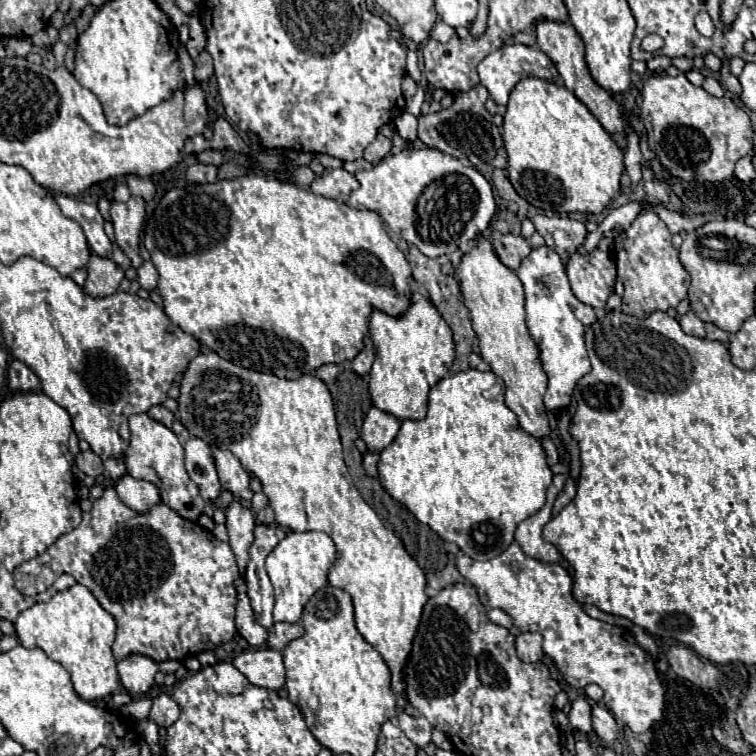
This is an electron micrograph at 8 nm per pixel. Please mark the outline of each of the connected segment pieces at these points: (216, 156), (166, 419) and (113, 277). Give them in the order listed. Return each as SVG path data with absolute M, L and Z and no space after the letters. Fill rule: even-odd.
M205 150L205 152L201 152L201 154L197 156L197 162L201 162L201 164L221 166L221 162L223 162L223 154L217 152L217 150Z
M153 406L153 408L149 408L149 412L147 412L153 420L157 420L157 422L161 422L161 424L165 424L165 426L171 426L173 424L173 414L165 408L165 406Z
M91 254L87 272L89 272L89 276L87 276L83 290L95 298L115 294L119 290L121 280L125 278L123 268L119 268L111 258L103 258L97 254Z

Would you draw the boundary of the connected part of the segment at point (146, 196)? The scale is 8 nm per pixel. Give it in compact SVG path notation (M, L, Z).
M127 176L125 178L131 194L141 196L145 202L151 202L155 196L155 184L149 178L137 178L137 176Z

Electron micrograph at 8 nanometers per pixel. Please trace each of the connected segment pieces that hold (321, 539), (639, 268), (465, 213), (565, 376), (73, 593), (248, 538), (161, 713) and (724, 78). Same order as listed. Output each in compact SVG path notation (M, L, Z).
M289 532L267 556L267 574L275 588L273 622L299 622L307 600L327 584L327 574L335 560L335 544L325 532Z
M643 206L633 224L615 238L613 260L617 266L617 278L623 282L627 292L621 296L621 308L627 314L647 318L657 310L667 312L669 308L675 308L683 298L687 298L691 282L689 274L679 262L679 252L671 246L671 232L651 208Z
M403 148L371 170L359 170L355 178L359 188L351 192L347 204L379 212L395 236L417 246L429 258L455 250L467 252L473 238L487 230L495 214L491 184L473 166L465 166L439 150Z
M547 246L531 250L531 254L521 262L517 276L525 286L527 328L533 342L539 348L539 360L549 378L547 392L543 396L545 408L557 414L559 410L569 406L577 380L591 370L585 350L585 332L591 328L591 324L597 318L591 306L585 306L573 296L561 256L549 250Z
M81 584L57 592L49 602L33 604L19 614L15 622L17 638L25 648L41 648L51 660L59 662L69 674L75 692L83 700L111 696L119 686L115 658L111 652L115 640L115 620L101 608L95 596Z
M233 500L227 508L225 508L225 516L227 516L227 532L229 532L229 546L235 552L237 558L237 566L243 574L247 560L249 560L249 546L253 542L253 528L255 528L255 516L251 508L241 508L239 500Z
M159 694L153 698L153 708L151 708L151 720L155 720L159 726L171 726L179 718L179 706L169 694Z
M723 62L723 68L721 68L721 82L723 82L723 86L729 90L729 92L733 92L733 94L739 94L741 92L741 84L739 84L739 80L735 78L735 76L731 76L729 74L729 70L727 70L727 62Z

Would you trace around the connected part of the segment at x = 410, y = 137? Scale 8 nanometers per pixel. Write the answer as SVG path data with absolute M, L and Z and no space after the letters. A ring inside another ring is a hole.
M403 112L395 120L395 128L397 128L397 134L407 142L413 142L417 138L417 118L411 116L409 112Z

